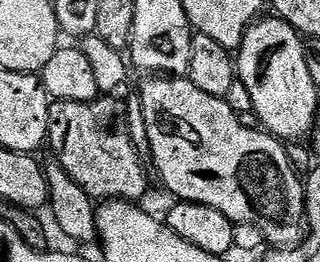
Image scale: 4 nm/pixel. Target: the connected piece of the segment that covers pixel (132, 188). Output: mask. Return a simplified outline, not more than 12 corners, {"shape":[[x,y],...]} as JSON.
{"shape":[[116,96],[48,107],[55,161],[94,200],[140,200]]}

